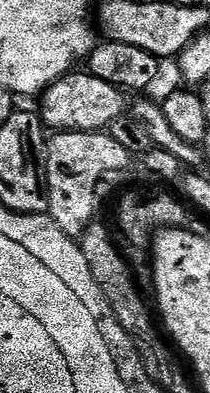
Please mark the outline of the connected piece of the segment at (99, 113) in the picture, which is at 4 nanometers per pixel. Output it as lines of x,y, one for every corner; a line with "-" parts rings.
71,70
41,93
42,123
54,132
105,132
116,118
127,115
128,96
123,89
96,78
89,70

